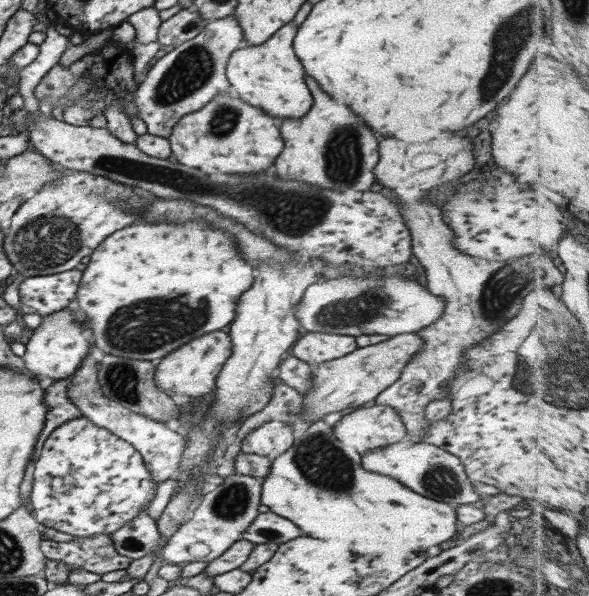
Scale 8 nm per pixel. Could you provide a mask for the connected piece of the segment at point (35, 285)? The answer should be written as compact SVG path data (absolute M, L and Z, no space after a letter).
M72 269L25 278L19 286L22 314L39 314L43 317L75 304L82 275L82 271Z

